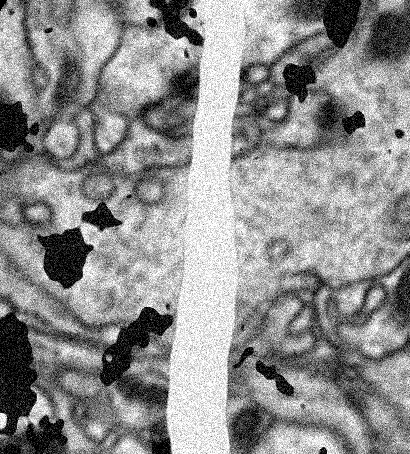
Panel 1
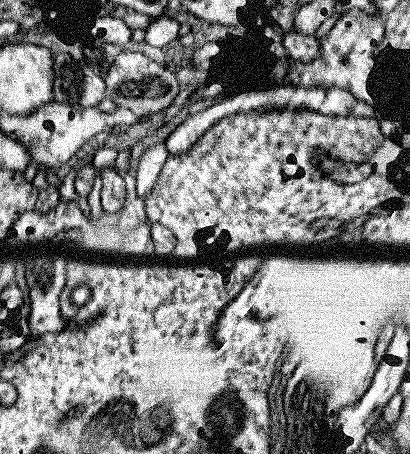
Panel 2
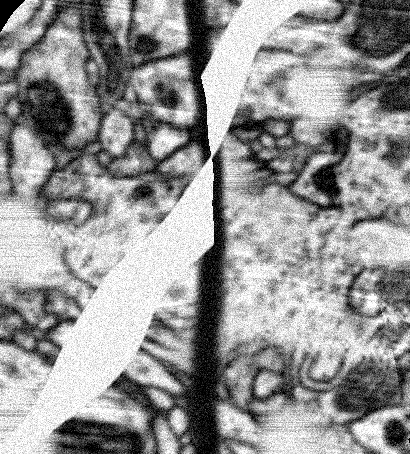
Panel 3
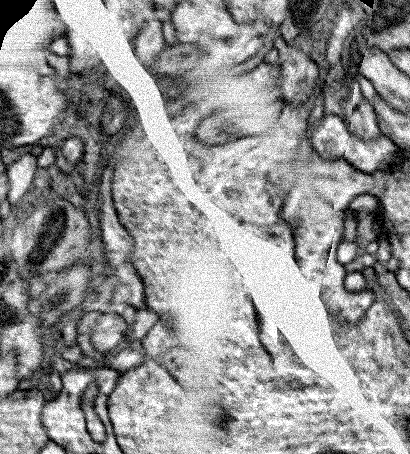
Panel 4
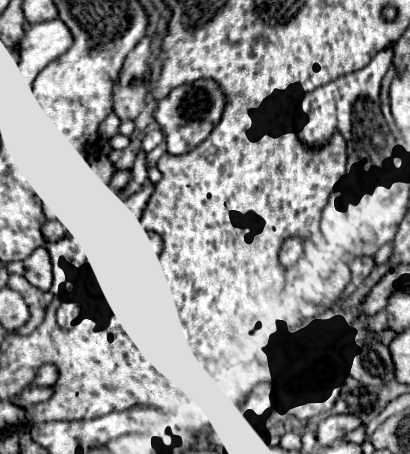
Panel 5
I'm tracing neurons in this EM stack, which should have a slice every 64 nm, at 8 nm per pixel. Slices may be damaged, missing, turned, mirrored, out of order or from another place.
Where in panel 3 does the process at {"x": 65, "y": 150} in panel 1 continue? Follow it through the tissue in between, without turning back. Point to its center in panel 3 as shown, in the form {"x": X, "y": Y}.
{"x": 114, "y": 132}

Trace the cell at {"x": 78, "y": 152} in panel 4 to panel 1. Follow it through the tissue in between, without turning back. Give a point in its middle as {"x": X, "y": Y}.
{"x": 81, "y": 383}

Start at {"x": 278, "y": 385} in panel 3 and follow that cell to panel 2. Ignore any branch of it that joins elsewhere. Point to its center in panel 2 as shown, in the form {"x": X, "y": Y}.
{"x": 94, "y": 199}

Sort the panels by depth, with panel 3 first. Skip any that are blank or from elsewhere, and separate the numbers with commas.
3, 5, 1, 2, 4

